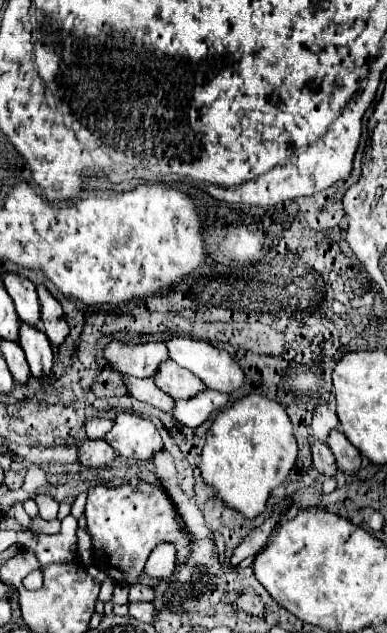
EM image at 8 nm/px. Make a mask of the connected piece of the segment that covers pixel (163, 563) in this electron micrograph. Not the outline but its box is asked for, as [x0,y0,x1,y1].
[144,543,176,579]

